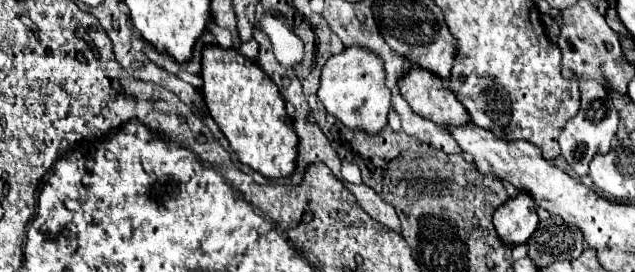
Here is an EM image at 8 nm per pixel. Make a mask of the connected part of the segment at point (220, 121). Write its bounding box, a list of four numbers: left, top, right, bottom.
[201,46,297,178]

